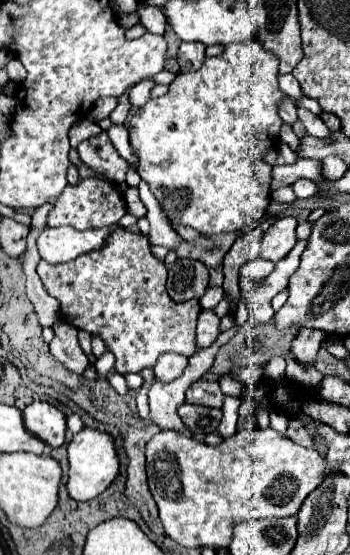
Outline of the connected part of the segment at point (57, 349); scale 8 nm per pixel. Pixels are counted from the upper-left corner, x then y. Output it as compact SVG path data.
M56 320L52 328L56 332L54 340L50 342L52 356L62 364L66 364L72 372L82 374L84 368L88 366L88 356L82 352L78 344L78 328L74 328L64 320Z

